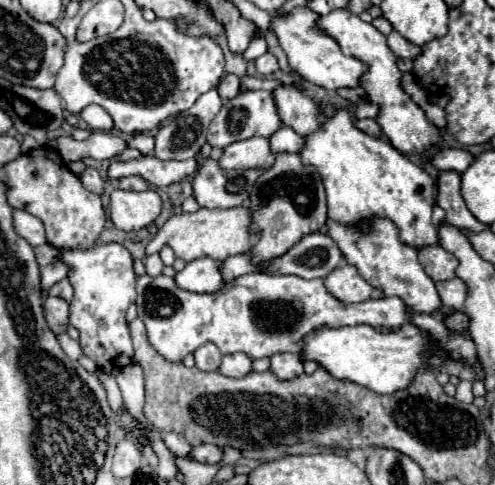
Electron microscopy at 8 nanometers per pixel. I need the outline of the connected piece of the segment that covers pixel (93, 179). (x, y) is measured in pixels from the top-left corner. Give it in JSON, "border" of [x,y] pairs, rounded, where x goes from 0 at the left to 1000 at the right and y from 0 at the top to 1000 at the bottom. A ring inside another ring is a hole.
{"border":[[[174,346],[174,355],[162,359],[162,371],[166,371],[166,379],[170,379],[174,392],[206,404],[206,396],[210,396],[210,371],[206,371],[206,363],[190,346]]]}

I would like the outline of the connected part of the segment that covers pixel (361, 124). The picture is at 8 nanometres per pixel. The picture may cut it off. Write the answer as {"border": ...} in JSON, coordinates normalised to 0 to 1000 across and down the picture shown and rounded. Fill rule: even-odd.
{"border":[[[752,243],[719,247],[719,264],[727,264],[731,272],[739,272],[743,280],[756,280],[756,285],[764,285],[764,280],[768,280],[768,260],[764,260],[764,256],[760,256],[760,247],[752,247]]]}

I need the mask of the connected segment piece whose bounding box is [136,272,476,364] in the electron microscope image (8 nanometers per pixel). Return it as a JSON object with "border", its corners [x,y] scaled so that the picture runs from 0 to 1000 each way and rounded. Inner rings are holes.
{"border":[[[533,561],[493,565],[453,598],[428,606],[400,606],[368,598],[339,569],[283,569],[275,581],[279,614],[279,656],[295,668],[303,709],[347,746],[364,746],[376,730],[392,726],[400,713],[416,705],[432,705],[448,730],[489,726],[501,738],[533,738],[554,734],[562,726],[614,726],[614,697],[651,676],[691,676],[691,672],[776,672],[788,680],[808,676],[820,664],[836,664],[844,676],[861,680],[889,713],[905,718],[905,726],[937,742],[945,751],[962,746],[962,718],[954,701],[909,689],[885,652],[824,647],[816,623],[808,614],[768,614],[743,619],[731,627],[695,627],[659,602],[651,573],[614,577],[606,569],[549,569]]]}

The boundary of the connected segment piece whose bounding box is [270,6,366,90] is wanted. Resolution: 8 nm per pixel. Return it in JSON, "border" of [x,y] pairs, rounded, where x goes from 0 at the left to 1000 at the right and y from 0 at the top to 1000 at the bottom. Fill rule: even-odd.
{"border":[[[598,12],[578,29],[554,25],[545,37],[545,62],[558,70],[566,99],[578,107],[582,132],[590,136],[590,144],[602,148],[618,169],[663,181],[663,186],[679,186],[687,177],[703,177],[703,181],[723,177],[727,157],[739,148],[739,132],[715,115],[695,115],[683,87],[659,66],[638,58],[642,41],[646,41],[646,29],[638,29],[634,21]]]}

